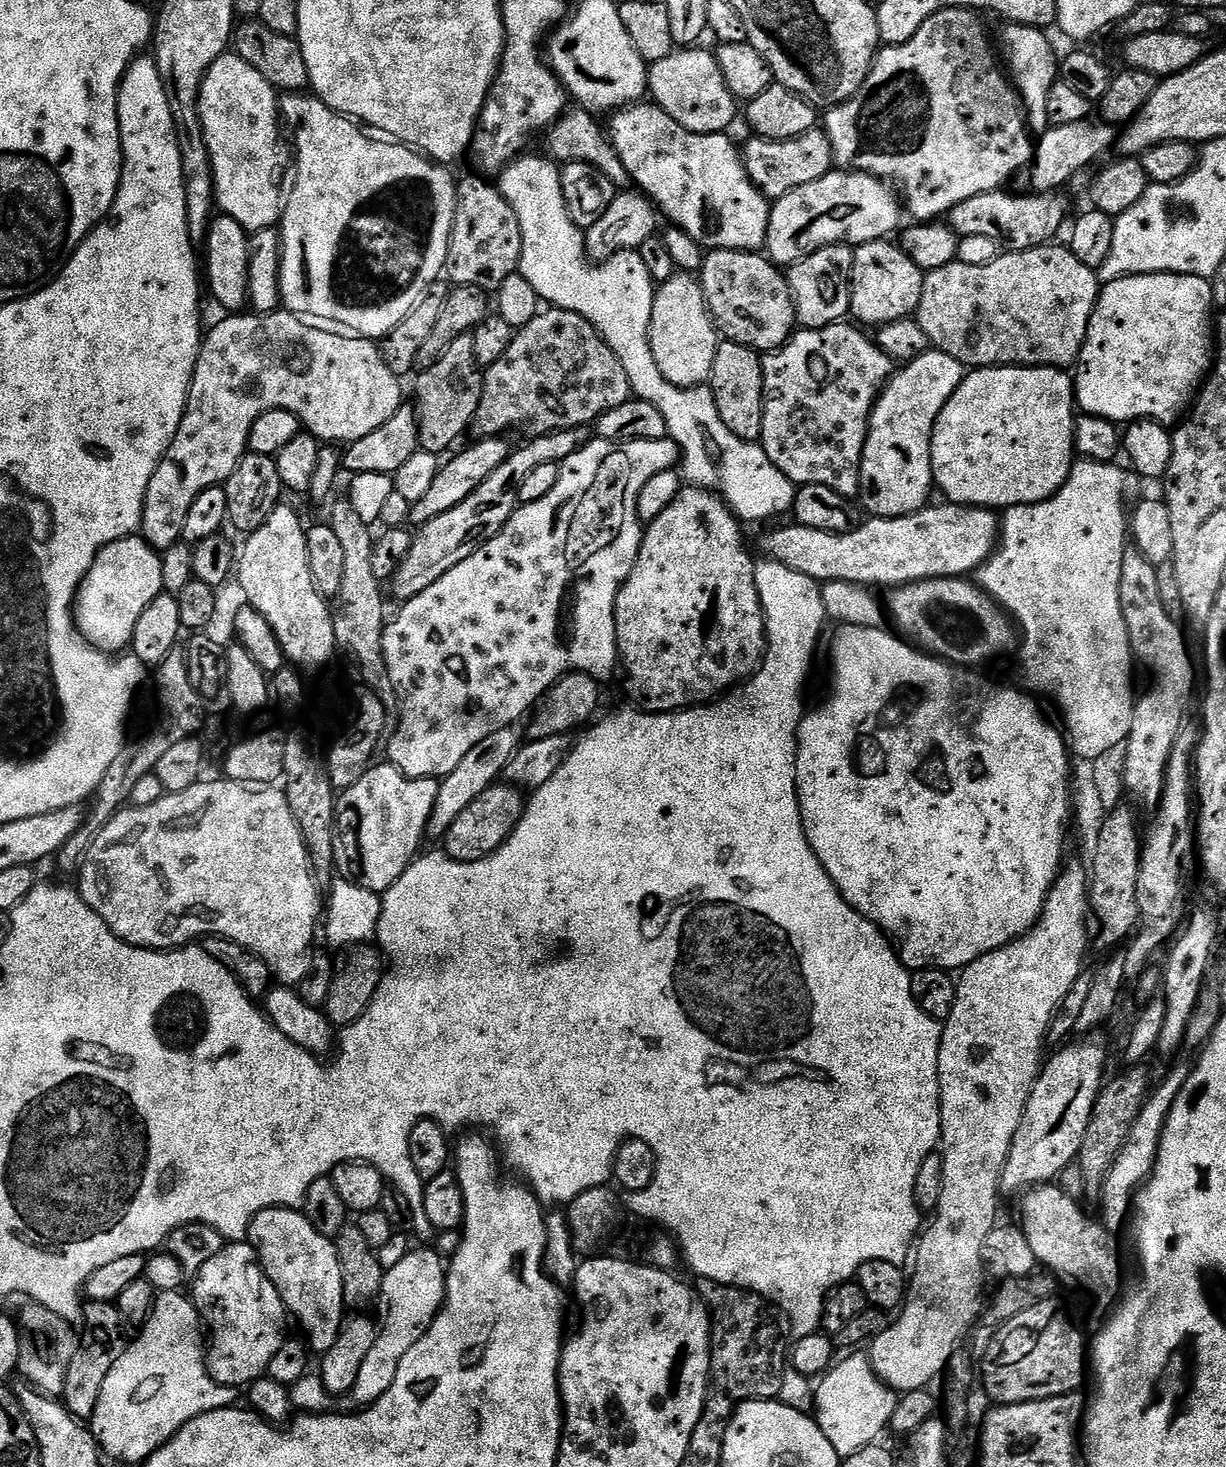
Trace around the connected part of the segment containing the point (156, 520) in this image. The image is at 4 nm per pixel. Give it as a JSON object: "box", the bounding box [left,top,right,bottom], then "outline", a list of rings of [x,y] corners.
{"box":[140,310,401,554],"outline":[[[277,310],[267,314],[251,314],[252,316],[236,315],[240,314],[225,315],[228,316],[225,320],[218,321],[209,332],[207,329],[200,346],[200,353],[196,359],[196,369],[192,375],[192,385],[188,391],[188,405],[184,407],[184,417],[178,426],[178,434],[174,434],[174,442],[170,442],[170,446],[166,450],[162,462],[158,462],[158,466],[154,470],[154,478],[150,478],[150,486],[146,486],[146,498],[144,499],[144,513],[142,514],[142,522],[140,523],[140,532],[145,542],[161,554],[170,546],[177,544],[181,537],[183,537],[184,527],[186,526],[186,514],[190,514],[190,506],[194,502],[194,498],[211,493],[208,491],[215,484],[216,487],[223,486],[230,478],[230,474],[234,474],[238,462],[248,452],[250,430],[257,418],[262,414],[266,414],[270,410],[286,410],[290,414],[297,416],[301,425],[311,435],[315,436],[317,440],[327,442],[332,446],[341,446],[340,444],[352,444],[355,440],[360,440],[360,442],[367,441],[368,437],[377,435],[383,429],[384,423],[390,417],[397,415],[401,411],[401,377],[394,375],[390,370],[390,366],[386,366],[384,353],[377,344],[377,341],[359,338],[352,334],[340,334],[344,336],[338,336],[334,332],[326,332],[322,329],[325,327],[307,322],[305,317],[298,316],[296,313],[287,310]]]}

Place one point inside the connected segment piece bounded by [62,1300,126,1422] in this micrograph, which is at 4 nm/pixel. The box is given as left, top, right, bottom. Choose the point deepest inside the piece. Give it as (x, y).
(101, 1342)

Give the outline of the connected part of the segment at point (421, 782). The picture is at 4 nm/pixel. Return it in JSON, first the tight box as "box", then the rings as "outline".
{"box":[334,763,440,894],"outline":[[[373,763],[354,786],[337,795],[334,836],[335,871],[351,883],[379,894],[394,886],[417,859],[440,789],[439,779],[410,778],[392,763],[383,763]]]}

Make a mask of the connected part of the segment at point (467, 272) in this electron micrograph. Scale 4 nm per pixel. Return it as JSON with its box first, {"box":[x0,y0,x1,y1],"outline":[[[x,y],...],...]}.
{"box":[446,180,522,290],"outline":[[[460,180],[452,241],[448,247],[446,276],[453,285],[496,290],[506,278],[517,275],[522,254],[522,226],[499,187],[480,180]]]}

